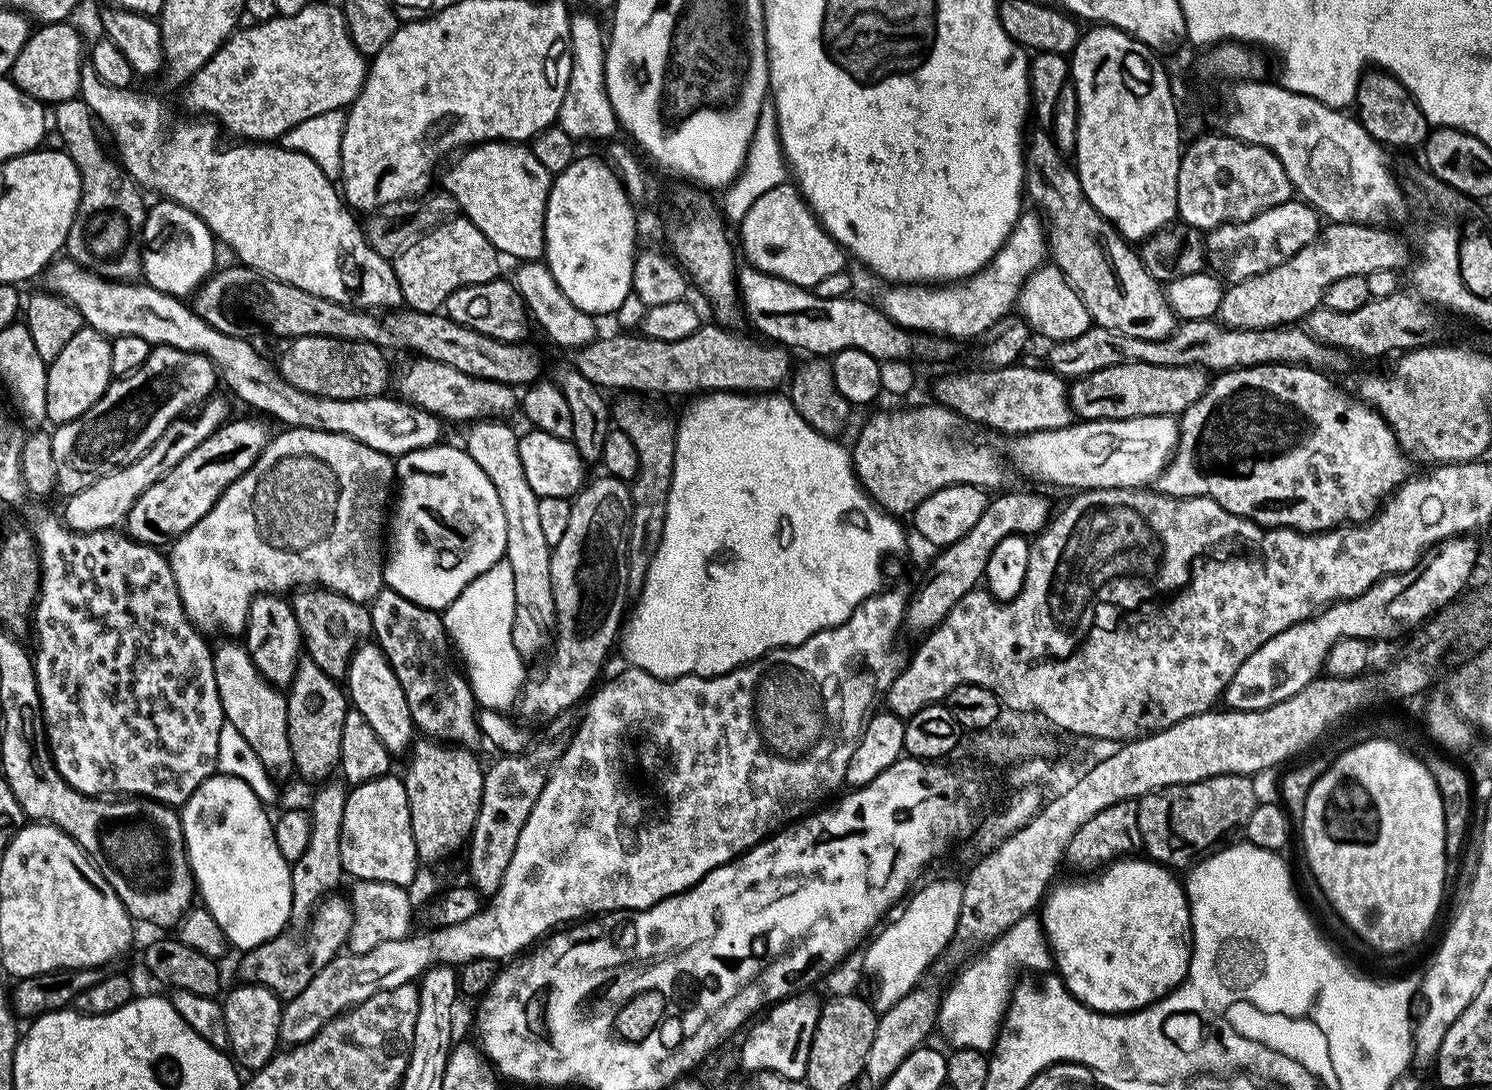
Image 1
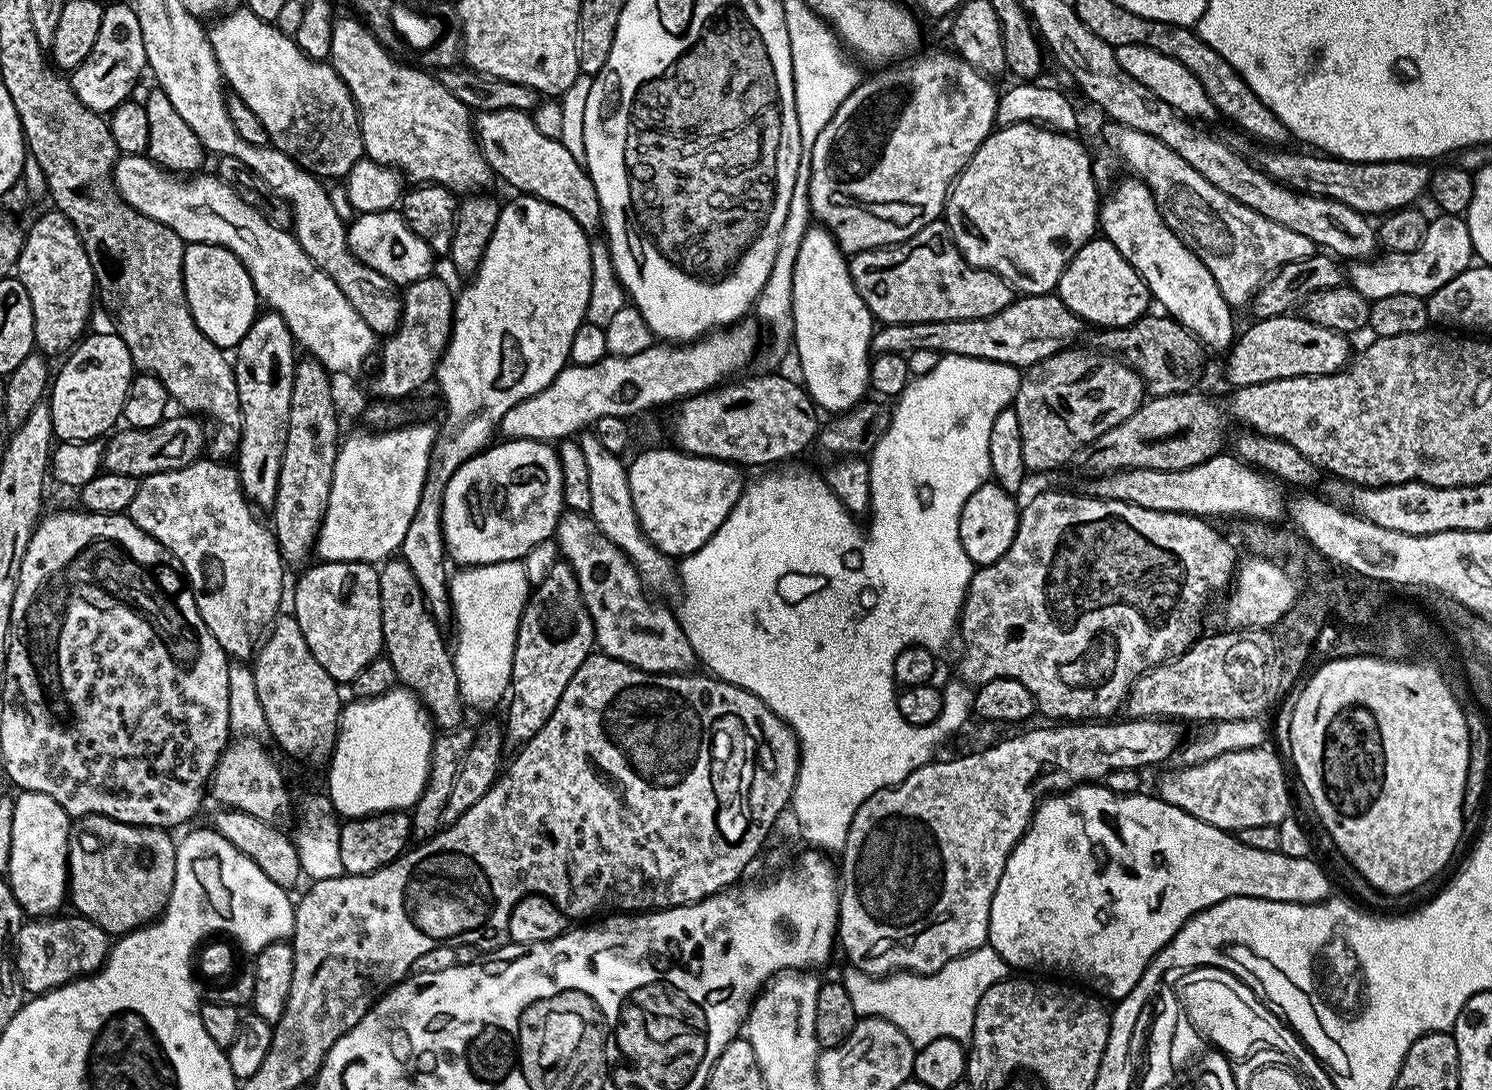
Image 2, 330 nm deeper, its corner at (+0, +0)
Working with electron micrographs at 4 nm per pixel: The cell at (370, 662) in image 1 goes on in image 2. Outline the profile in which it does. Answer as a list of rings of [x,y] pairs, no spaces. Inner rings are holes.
[[[329,560],[317,565],[317,568],[309,567],[309,572],[296,584],[296,597],[292,600],[293,606],[296,607],[294,619],[306,638],[306,646],[310,646],[310,654],[318,658],[322,670],[326,670],[326,674],[330,674],[330,678],[338,682],[351,682],[370,667],[386,648],[380,601],[380,573],[373,565],[364,564],[361,560]]]

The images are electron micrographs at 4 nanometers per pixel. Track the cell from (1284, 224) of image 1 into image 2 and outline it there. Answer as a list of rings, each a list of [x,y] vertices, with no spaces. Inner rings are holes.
[[[1443,214],[1437,215],[1437,217],[1437,220],[1433,219],[1429,223],[1424,240],[1418,246],[1418,250],[1413,252],[1388,252],[1384,254],[1384,257],[1381,255],[1373,260],[1355,261],[1349,267],[1352,269],[1349,270],[1348,268],[1346,272],[1351,287],[1357,288],[1370,302],[1378,298],[1390,298],[1390,294],[1414,294],[1427,298],[1433,296],[1438,290],[1442,290],[1442,286],[1446,286],[1446,282],[1458,278],[1458,274],[1462,274],[1466,269],[1473,267],[1474,253],[1470,242],[1467,219],[1464,216],[1445,216]]]

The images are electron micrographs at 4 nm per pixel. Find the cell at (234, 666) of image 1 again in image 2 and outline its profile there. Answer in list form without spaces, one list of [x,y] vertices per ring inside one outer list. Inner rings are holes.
[[[201,458],[185,468],[143,477],[138,494],[134,496],[134,502],[130,502],[126,514],[162,547],[171,550],[187,583],[196,593],[202,622],[206,622],[222,650],[233,661],[251,661],[265,639],[266,629],[275,624],[281,615],[286,565],[280,556],[280,547],[276,545],[273,529],[269,525],[267,528],[255,516],[257,513],[244,494],[240,473],[235,467],[231,463]]]

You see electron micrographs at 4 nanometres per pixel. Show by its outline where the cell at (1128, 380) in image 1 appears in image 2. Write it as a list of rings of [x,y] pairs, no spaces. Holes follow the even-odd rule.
[[[1303,315],[1268,317],[1250,324],[1245,332],[1243,329],[1237,335],[1227,353],[1228,365],[1224,368],[1224,376],[1232,383],[1233,389],[1258,386],[1262,382],[1274,382],[1282,378],[1334,374],[1349,363],[1349,337],[1305,320]]]

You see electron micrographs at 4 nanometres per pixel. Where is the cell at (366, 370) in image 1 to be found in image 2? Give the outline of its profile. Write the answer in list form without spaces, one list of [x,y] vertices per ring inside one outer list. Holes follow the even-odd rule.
[[[192,414],[179,415],[169,415],[153,428],[125,427],[124,432],[117,431],[111,437],[113,440],[104,444],[103,471],[143,478],[150,474],[185,468],[201,459],[206,452],[206,436],[204,438],[204,428],[199,424],[201,421]]]

